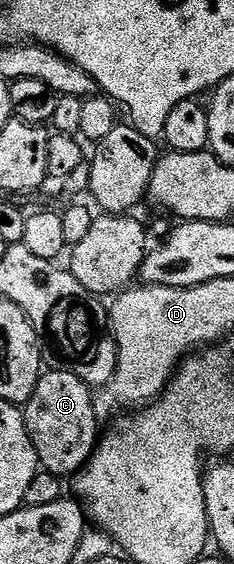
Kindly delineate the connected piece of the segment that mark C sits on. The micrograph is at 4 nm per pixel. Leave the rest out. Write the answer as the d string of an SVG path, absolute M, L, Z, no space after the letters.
M57 369L61 371L46 370L41 380L35 385L35 393L31 393L29 402L24 404L23 414L25 424L29 430L31 441L35 445L38 464L50 471L48 474L76 476L77 472L84 468L99 442L99 420L96 415L94 392L85 384L81 378L68 369Z

